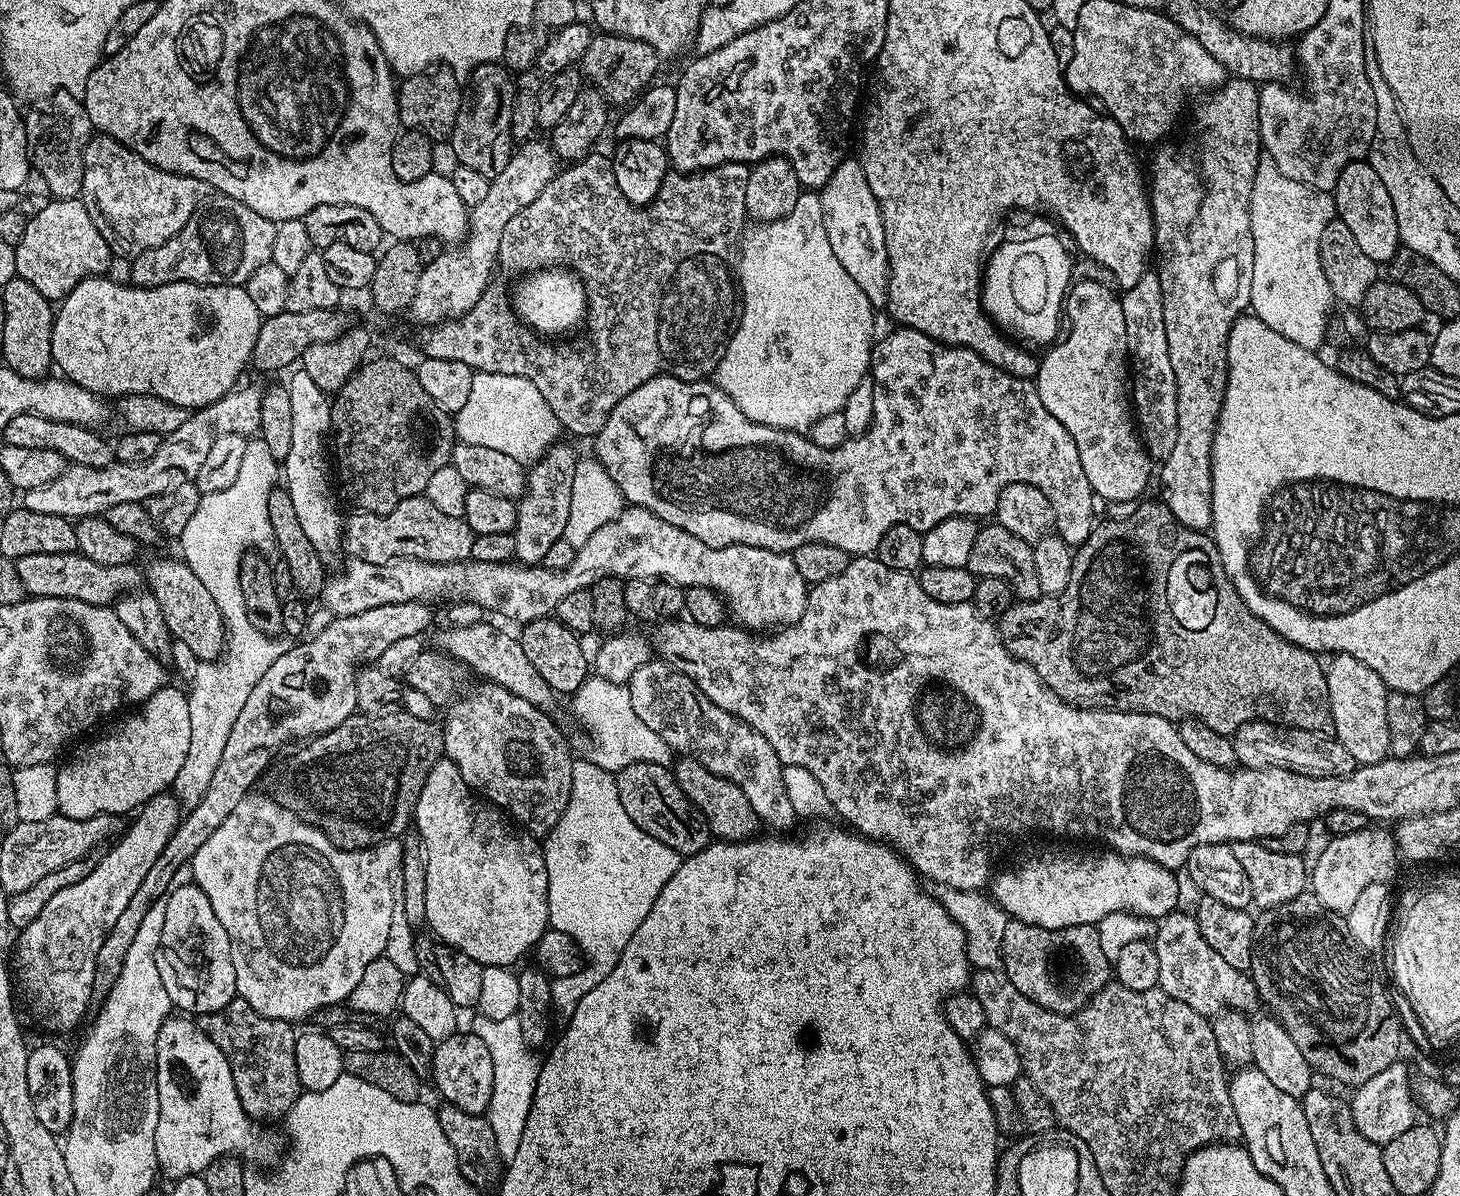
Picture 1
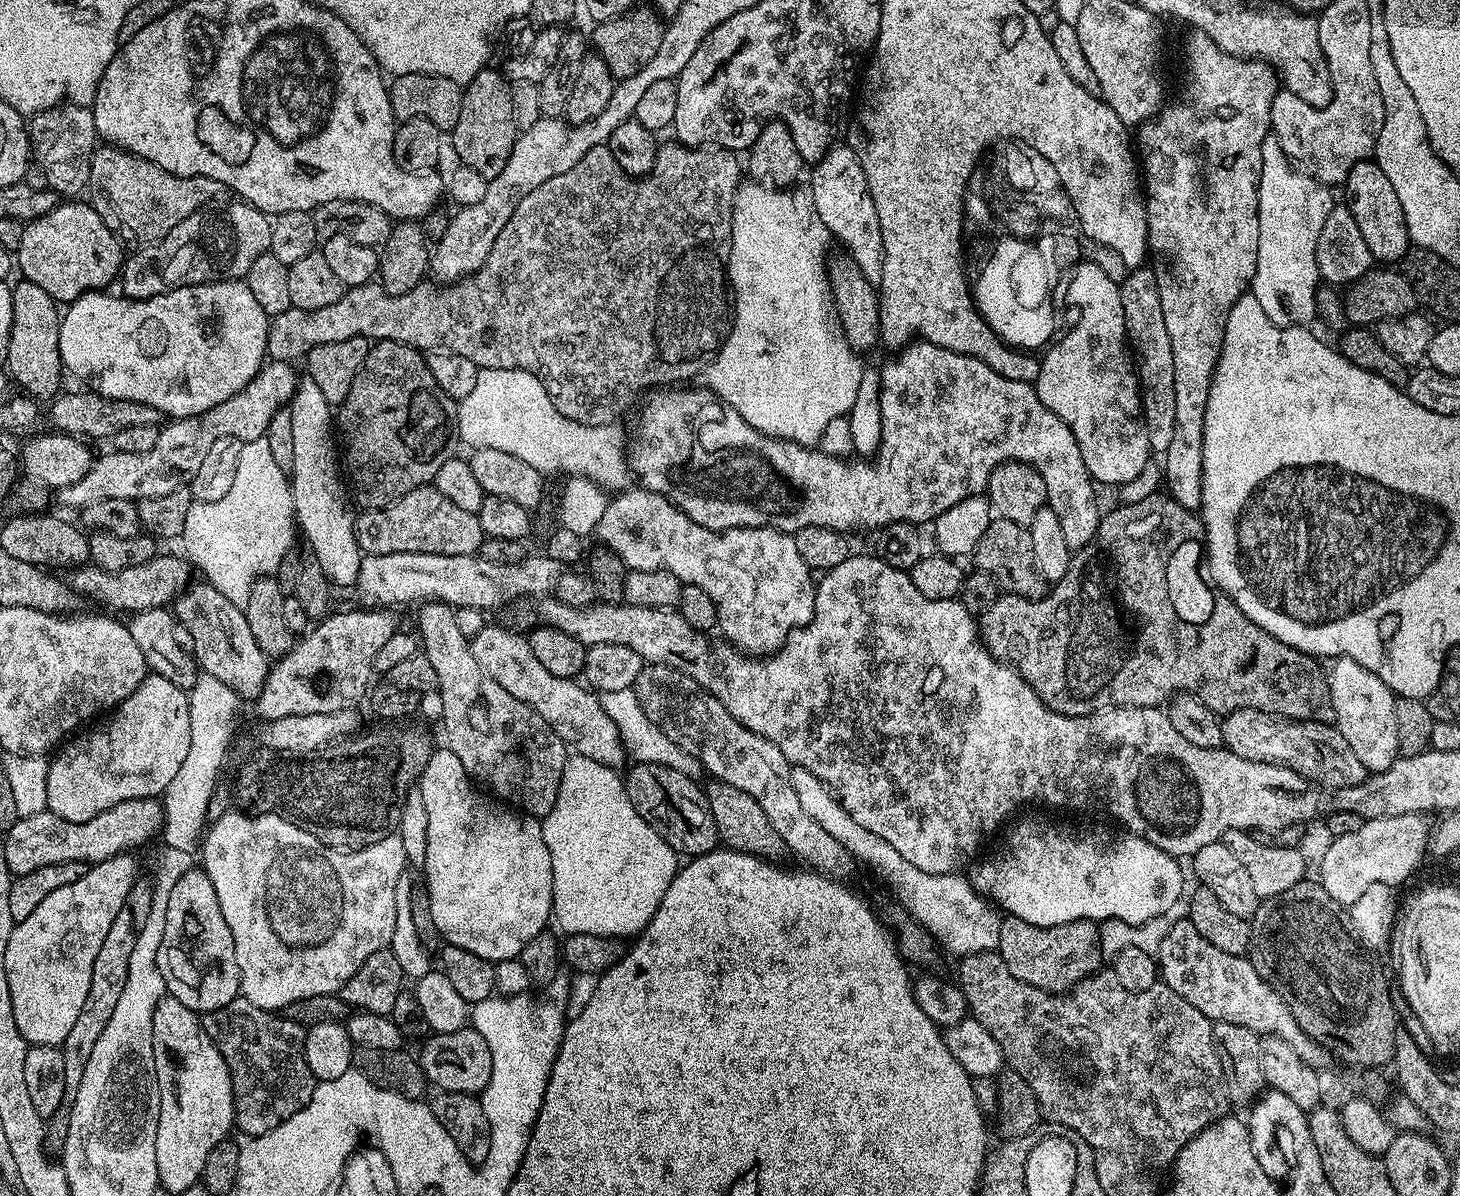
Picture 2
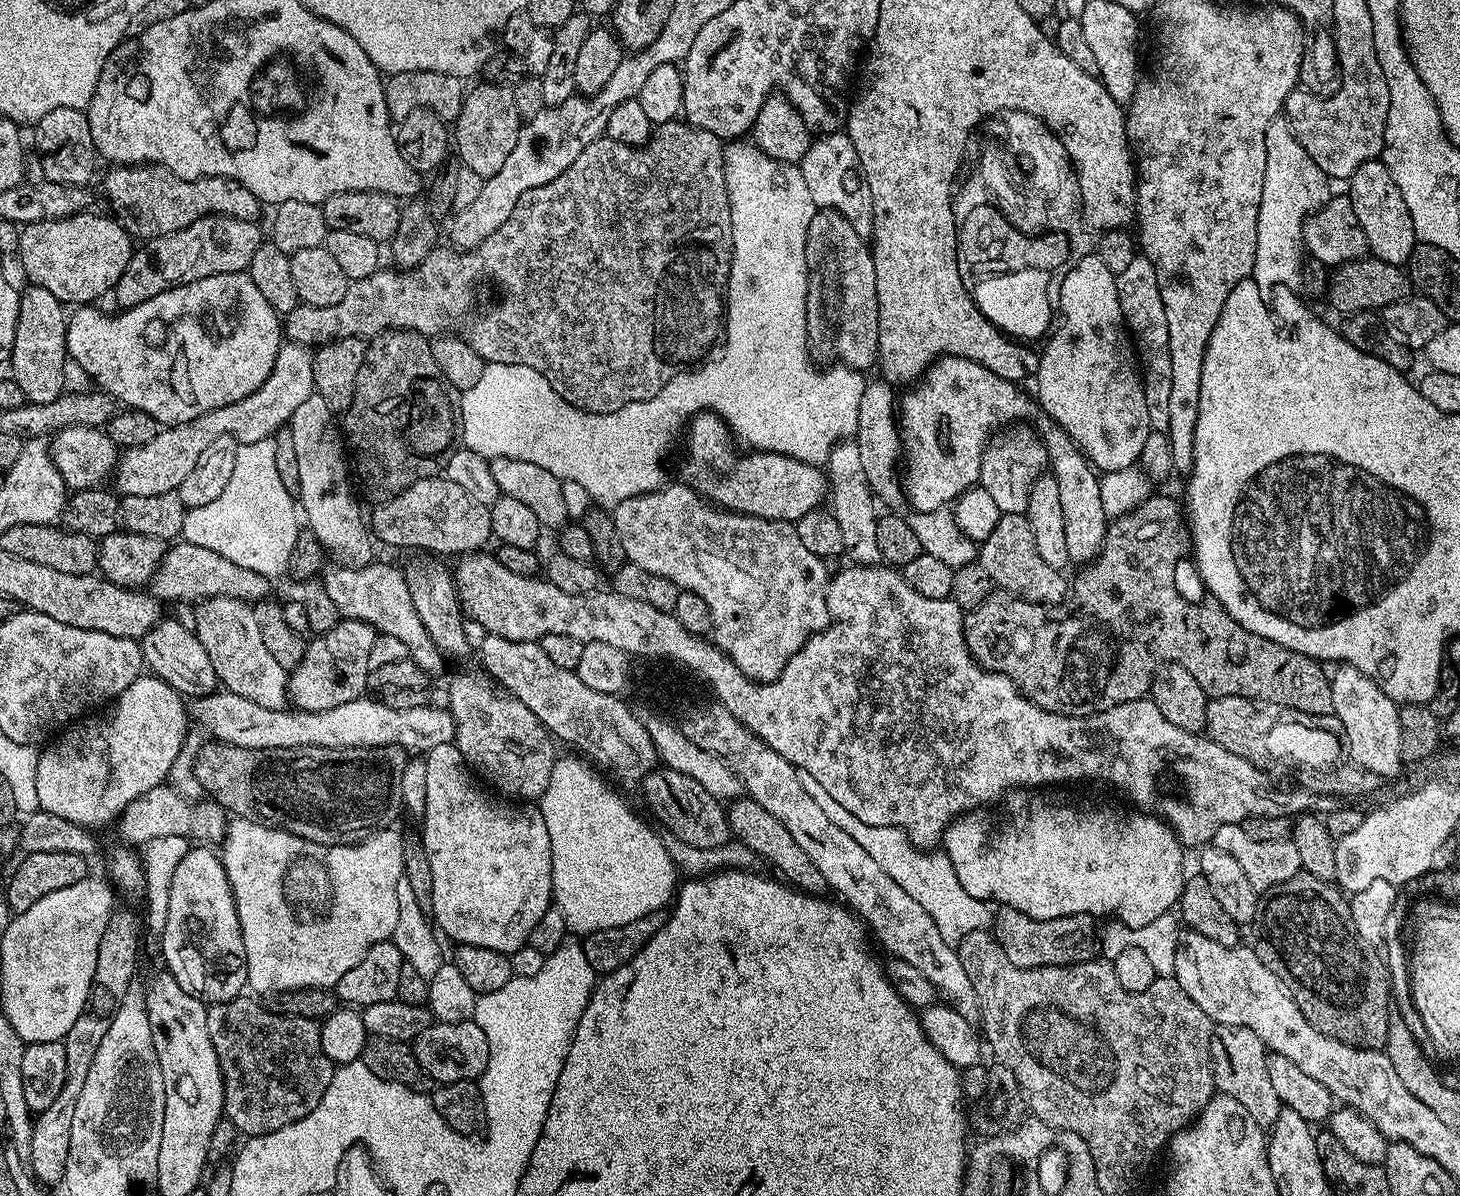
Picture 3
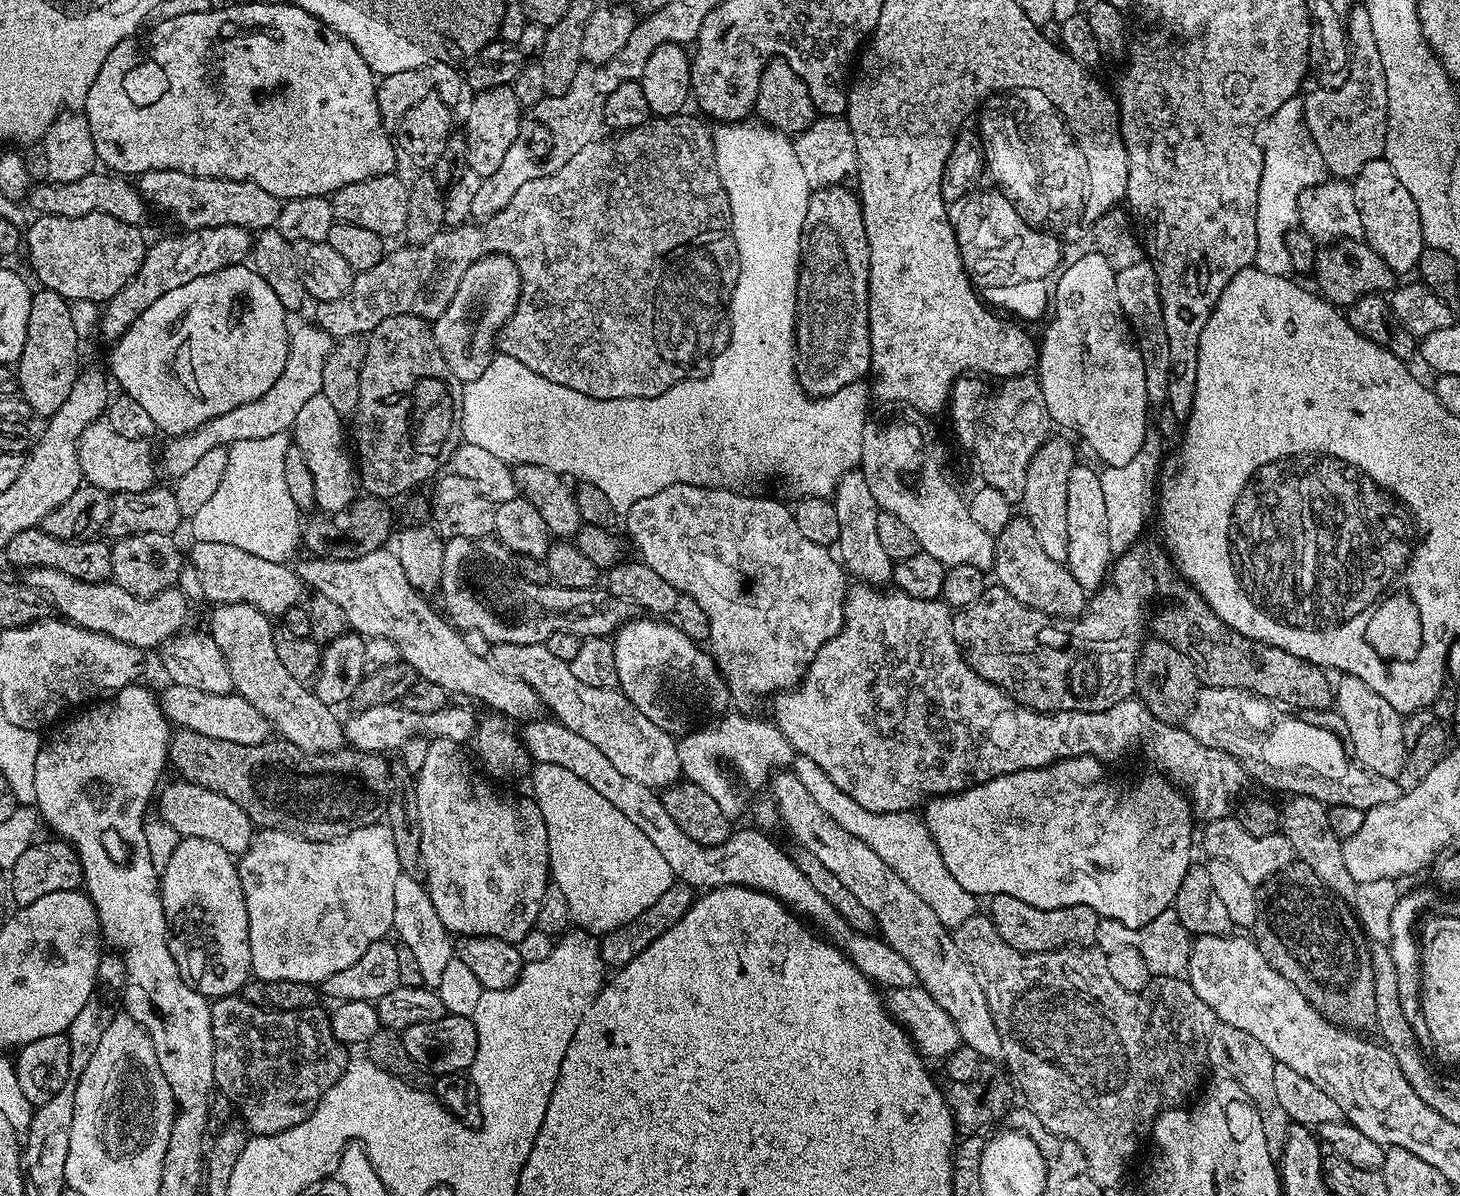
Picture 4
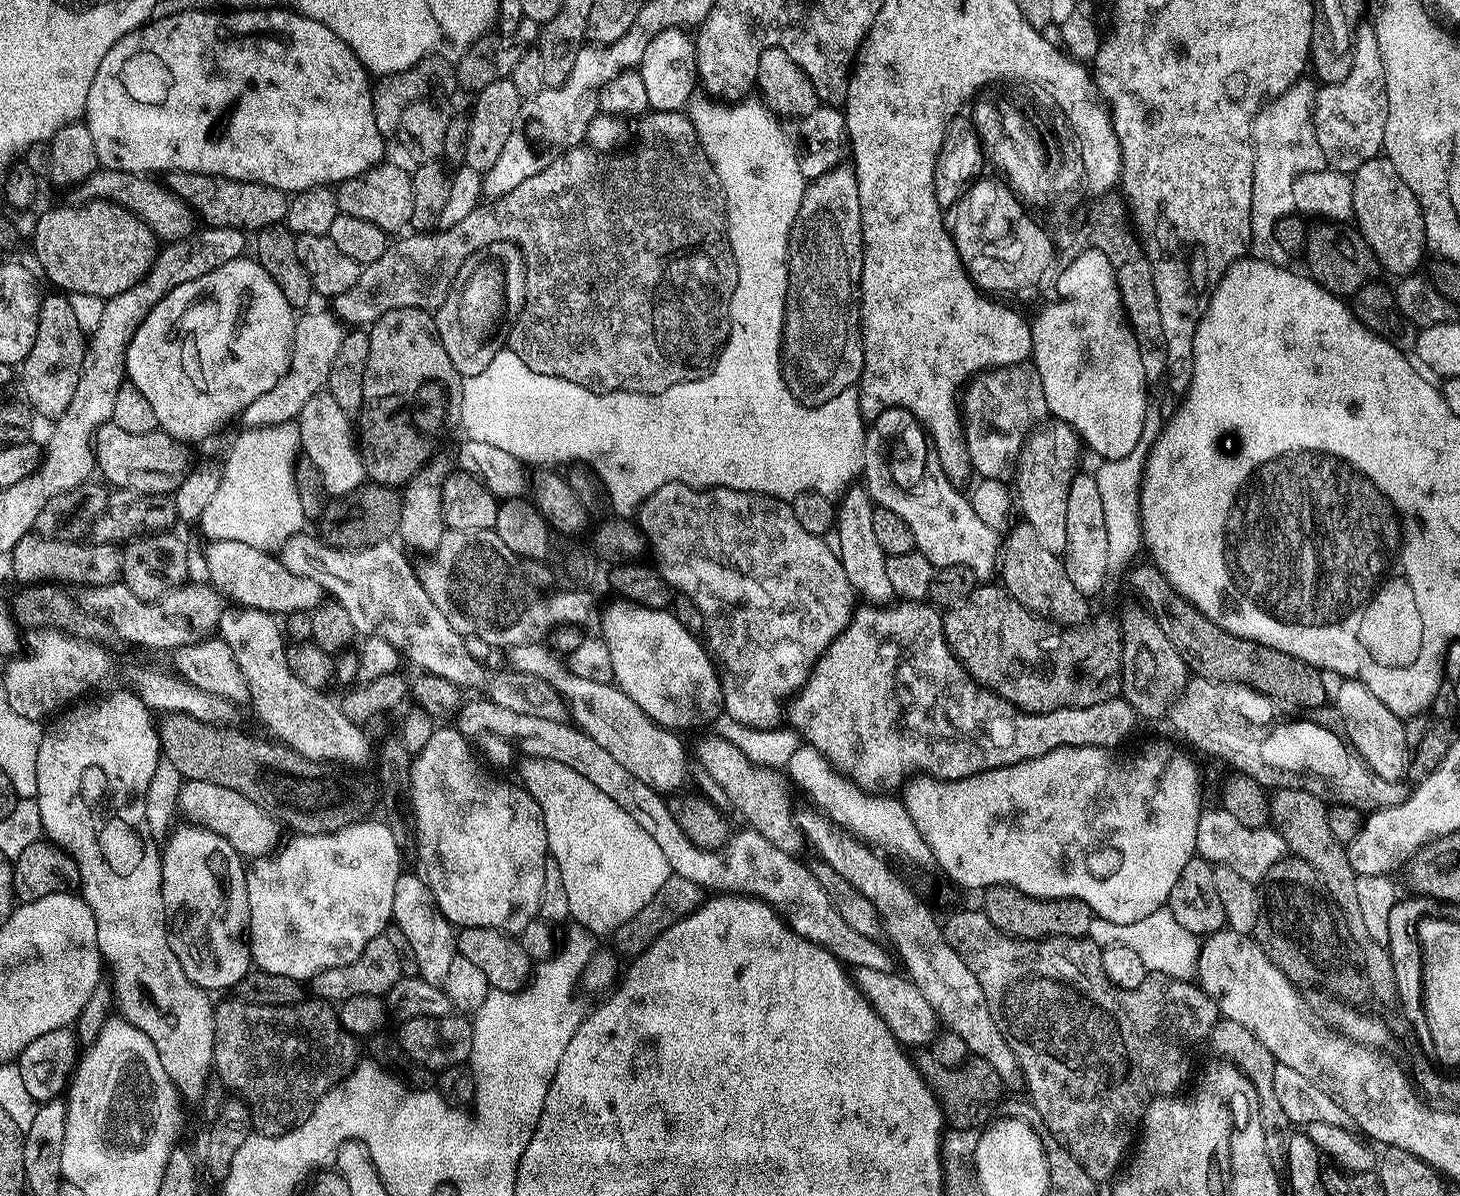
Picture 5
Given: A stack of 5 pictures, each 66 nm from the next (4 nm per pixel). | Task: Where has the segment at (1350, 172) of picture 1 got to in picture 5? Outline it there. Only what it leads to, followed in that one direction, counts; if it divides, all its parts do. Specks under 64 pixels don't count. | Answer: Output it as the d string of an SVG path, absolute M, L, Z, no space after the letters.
M1383 155L1375 156L1370 162L1362 162L1358 170L1351 173L1354 194L1352 214L1355 227L1364 235L1364 241L1376 255L1381 269L1393 272L1396 278L1417 271L1420 259L1426 253L1424 242L1424 219L1418 198L1398 178L1398 170Z

